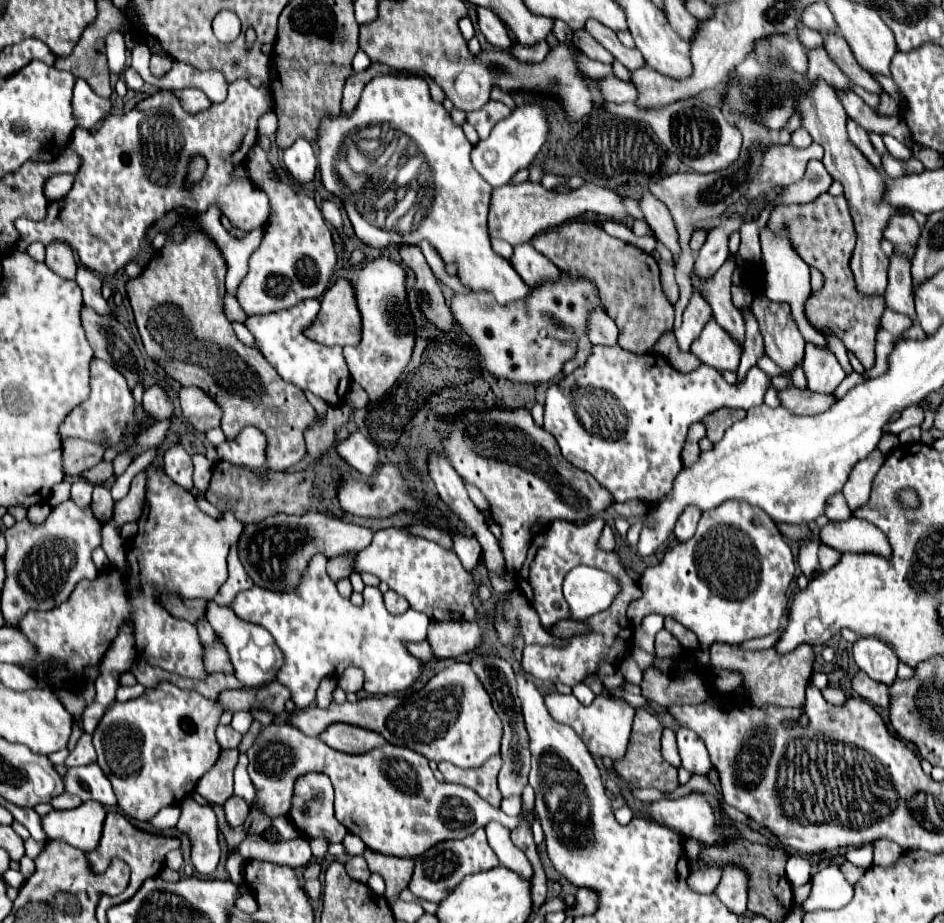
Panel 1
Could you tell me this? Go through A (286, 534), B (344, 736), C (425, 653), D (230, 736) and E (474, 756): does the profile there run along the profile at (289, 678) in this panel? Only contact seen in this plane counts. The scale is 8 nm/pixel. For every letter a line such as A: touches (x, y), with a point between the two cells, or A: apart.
A: touches (299, 584)
B: apart
C: touches (412, 653)
D: apart
E: touches (383, 694)

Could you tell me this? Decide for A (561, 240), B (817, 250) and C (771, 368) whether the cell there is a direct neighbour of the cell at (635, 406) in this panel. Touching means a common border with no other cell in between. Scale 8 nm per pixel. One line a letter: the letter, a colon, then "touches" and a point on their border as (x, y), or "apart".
A: touches (633, 352)
B: apart
C: touches (763, 370)

